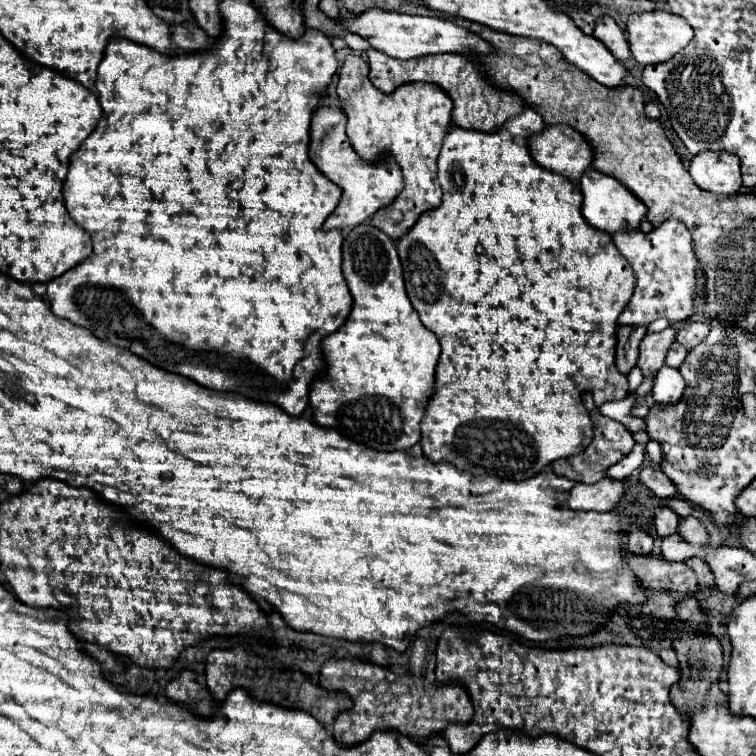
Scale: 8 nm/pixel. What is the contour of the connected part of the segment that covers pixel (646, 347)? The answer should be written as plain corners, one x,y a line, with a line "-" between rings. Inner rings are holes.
671,325
661,333
647,333
643,337
641,355
637,363
643,377
653,377
665,365
665,355
673,341
675,341
675,327

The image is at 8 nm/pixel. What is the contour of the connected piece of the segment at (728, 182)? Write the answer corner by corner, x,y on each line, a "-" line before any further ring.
701,151
691,159
693,181
711,193
733,195
741,189
739,157
727,151

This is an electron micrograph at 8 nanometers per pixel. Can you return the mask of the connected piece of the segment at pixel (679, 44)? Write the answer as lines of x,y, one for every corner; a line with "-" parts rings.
649,11
649,13
633,13
627,19
627,41
629,49
637,63
641,65
655,65
669,61
675,53
679,53
689,41
693,39
691,25
669,11

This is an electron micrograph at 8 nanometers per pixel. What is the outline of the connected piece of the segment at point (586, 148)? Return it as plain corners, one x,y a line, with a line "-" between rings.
569,125
551,127
551,143
531,143
529,149
541,167
553,169
569,181
579,181
595,157
587,137

